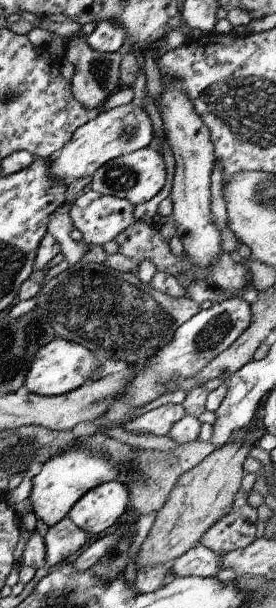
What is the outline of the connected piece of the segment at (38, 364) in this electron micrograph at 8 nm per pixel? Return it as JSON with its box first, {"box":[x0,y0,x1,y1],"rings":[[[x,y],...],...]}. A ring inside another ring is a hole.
{"box":[24,338,102,396],"rings":[[[55,338],[36,352],[34,362],[26,374],[24,387],[28,392],[39,396],[64,395],[83,386],[91,376],[100,372],[101,369],[102,364],[91,351],[88,351],[88,348],[64,338]]]}

